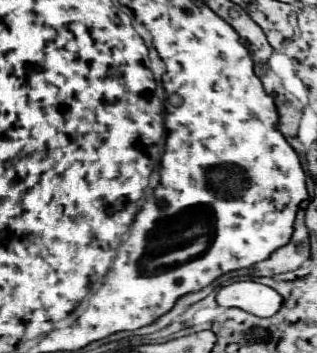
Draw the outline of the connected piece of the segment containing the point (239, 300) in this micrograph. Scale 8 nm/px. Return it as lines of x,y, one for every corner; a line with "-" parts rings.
241,280
221,288
217,304
225,308
241,308
253,316
273,316
281,308
281,296
269,286

